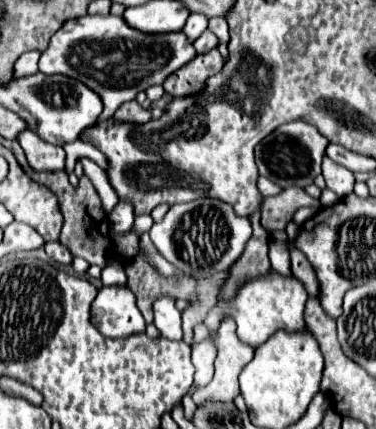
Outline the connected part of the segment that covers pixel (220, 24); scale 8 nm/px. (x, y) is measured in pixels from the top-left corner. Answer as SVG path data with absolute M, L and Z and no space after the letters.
M211 17L209 19L209 31L213 31L221 43L229 41L229 29L227 29L227 21L223 17Z

